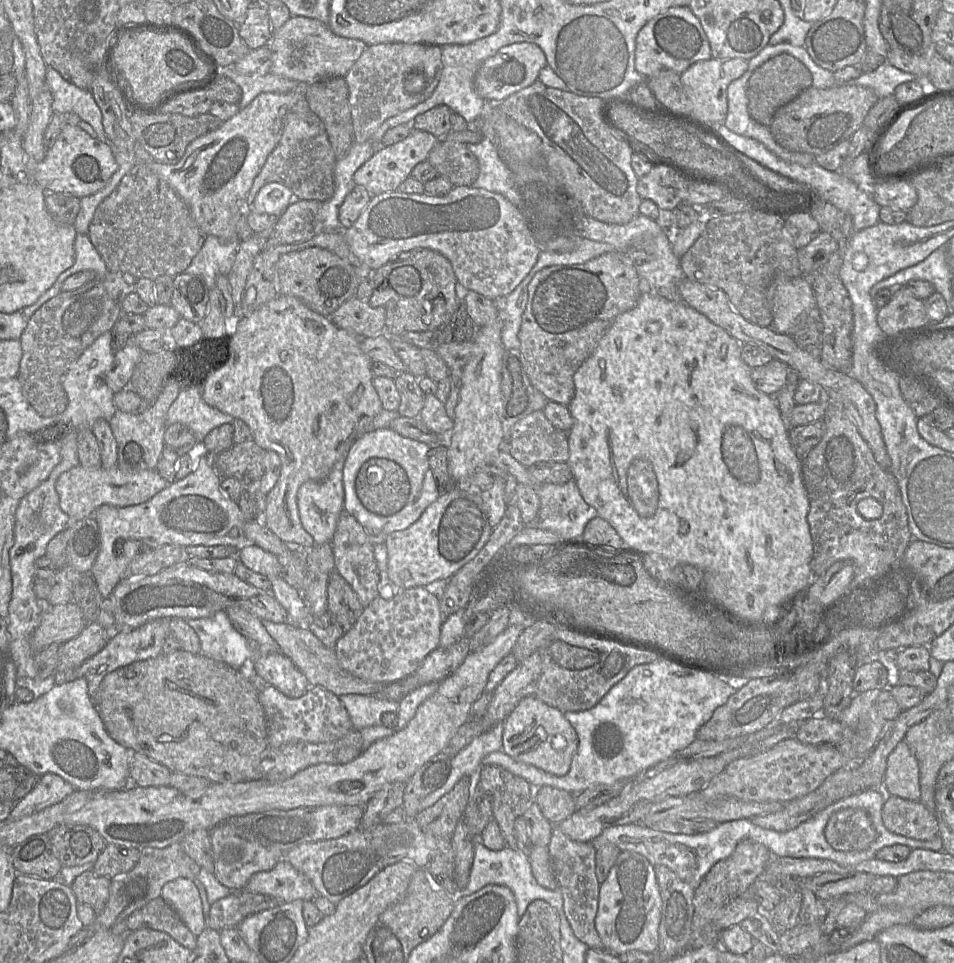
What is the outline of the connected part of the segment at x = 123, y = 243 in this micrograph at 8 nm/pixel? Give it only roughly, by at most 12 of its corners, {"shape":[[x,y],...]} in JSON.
{"shape":[[137,163],[88,236],[108,271],[175,277],[205,240],[166,181]]}

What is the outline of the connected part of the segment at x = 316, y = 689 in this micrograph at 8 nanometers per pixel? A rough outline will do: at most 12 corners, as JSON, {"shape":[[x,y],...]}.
{"shape":[[259,684],[268,746],[332,742],[354,728],[339,698]]}

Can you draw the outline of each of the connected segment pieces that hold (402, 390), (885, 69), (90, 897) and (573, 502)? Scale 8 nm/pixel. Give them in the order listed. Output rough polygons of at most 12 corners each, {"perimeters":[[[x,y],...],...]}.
{"perimeters":[[[406,371],[394,382],[400,395],[398,415],[419,417],[425,394]],[[885,61],[845,84],[870,88],[879,98],[916,79]],[[92,869],[71,885],[78,903],[97,913],[107,904],[111,879]],[[572,478],[536,487],[540,508],[527,527],[560,541],[584,540],[598,515]]]}

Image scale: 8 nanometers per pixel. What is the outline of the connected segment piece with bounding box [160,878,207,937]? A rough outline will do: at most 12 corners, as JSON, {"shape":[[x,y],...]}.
{"shape":[[192,880],[167,882],[160,897],[196,937],[207,927]]}

